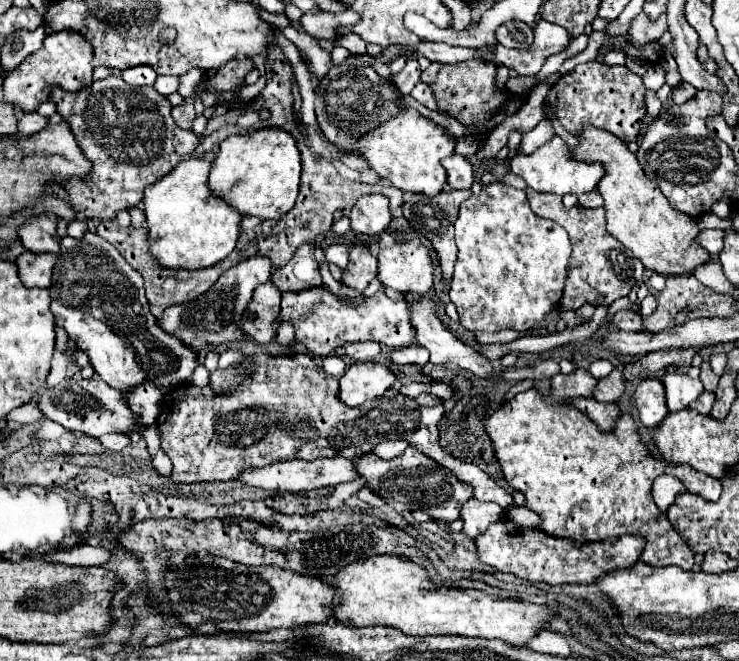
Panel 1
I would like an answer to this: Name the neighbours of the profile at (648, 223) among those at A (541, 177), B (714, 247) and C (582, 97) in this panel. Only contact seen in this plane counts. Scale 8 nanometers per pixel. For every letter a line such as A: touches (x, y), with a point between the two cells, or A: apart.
A: touches (588, 162)
B: touches (700, 245)
C: touches (603, 129)

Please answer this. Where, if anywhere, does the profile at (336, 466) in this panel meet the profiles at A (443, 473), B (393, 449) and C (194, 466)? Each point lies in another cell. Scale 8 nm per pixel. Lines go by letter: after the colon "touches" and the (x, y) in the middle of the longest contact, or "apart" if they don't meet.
A: touches (355, 467)
B: apart
C: touches (292, 459)

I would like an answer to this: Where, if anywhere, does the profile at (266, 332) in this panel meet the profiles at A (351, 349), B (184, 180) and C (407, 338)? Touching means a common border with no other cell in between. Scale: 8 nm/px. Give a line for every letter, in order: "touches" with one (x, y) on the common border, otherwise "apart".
A: apart
B: apart
C: touches (280, 308)

